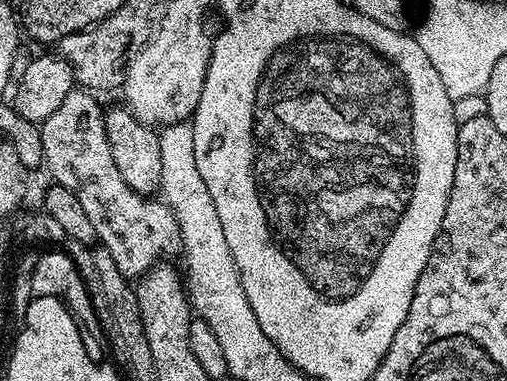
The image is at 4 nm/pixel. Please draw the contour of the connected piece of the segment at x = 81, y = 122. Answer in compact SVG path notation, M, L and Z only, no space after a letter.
M75 90L56 106L56 110L50 115L48 120L43 120L40 127L42 129L42 141L44 142L44 168L50 171L50 180L55 184L64 186L80 198L80 206L84 206L84 214L88 214L88 219L92 222L97 243L112 254L112 259L116 261L116 267L120 269L120 274L128 278L140 278L155 264L160 258L174 258L182 250L182 238L180 236L180 226L174 217L174 211L165 202L150 204L145 196L134 193L132 186L120 178L120 170L116 170L116 162L112 162L112 150L108 146L106 137L106 118L103 105L98 105L99 97L86 90Z

